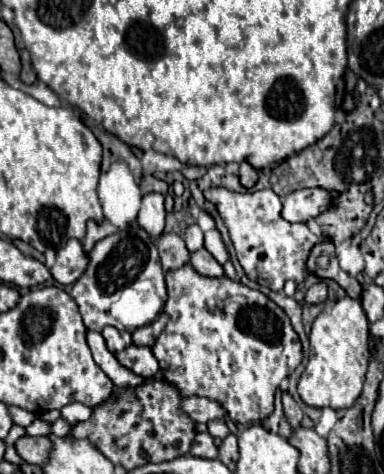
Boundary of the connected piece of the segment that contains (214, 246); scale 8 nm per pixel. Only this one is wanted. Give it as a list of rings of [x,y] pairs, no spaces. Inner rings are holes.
[[[213,229],[213,231],[207,231],[205,233],[205,249],[223,265],[227,259],[229,259],[229,253],[227,253],[227,247],[223,245],[223,241],[221,241],[221,235],[219,235],[219,231],[217,229]]]

